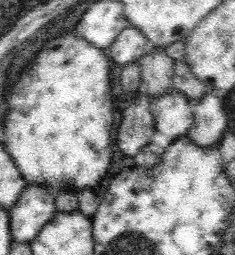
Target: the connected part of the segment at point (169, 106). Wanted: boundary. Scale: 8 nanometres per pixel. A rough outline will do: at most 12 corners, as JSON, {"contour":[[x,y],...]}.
{"contour":[[174,88],[154,97],[157,131],[171,141],[193,125],[192,100]]}

